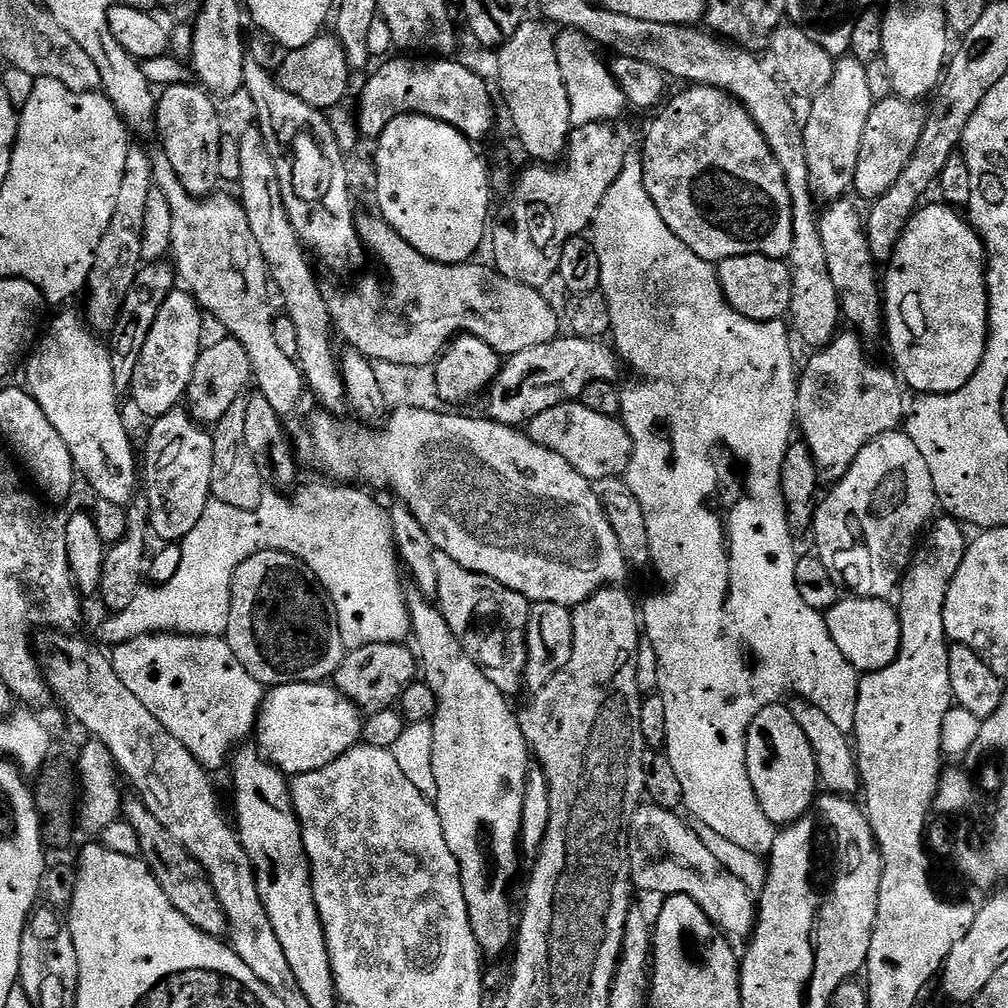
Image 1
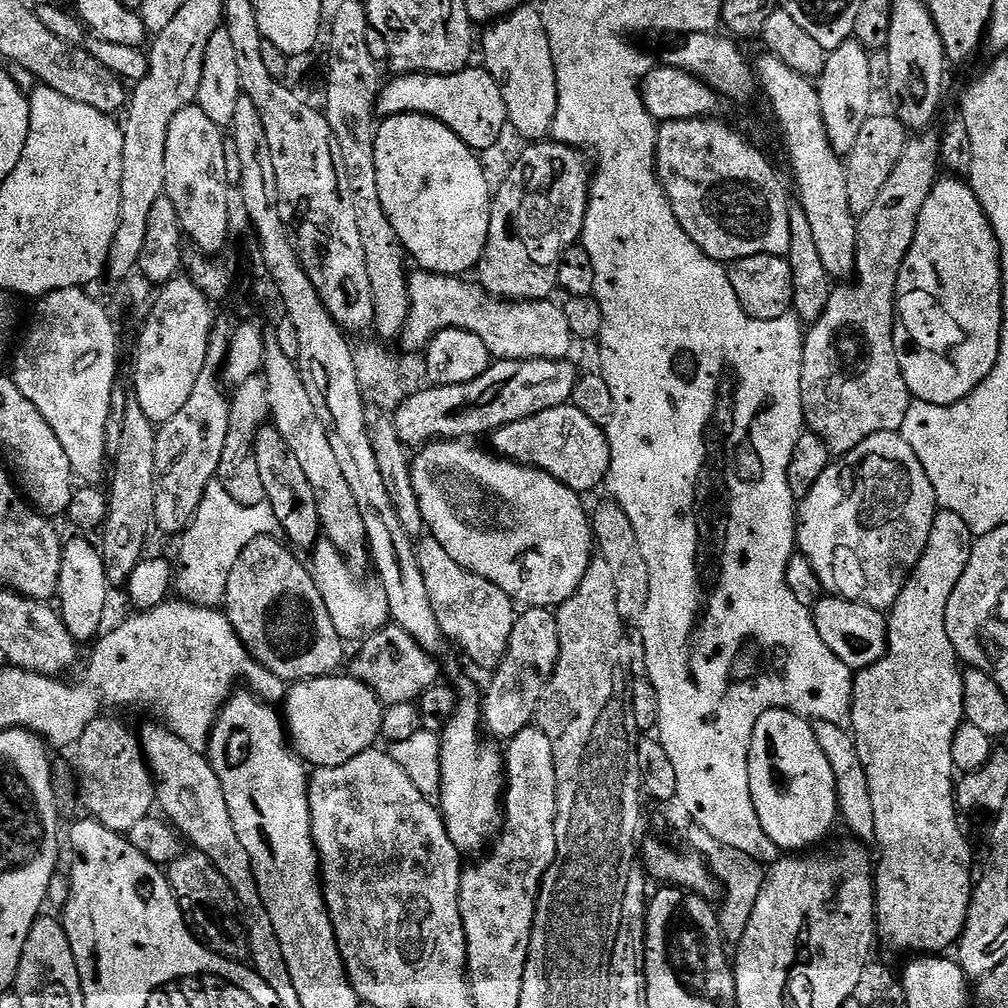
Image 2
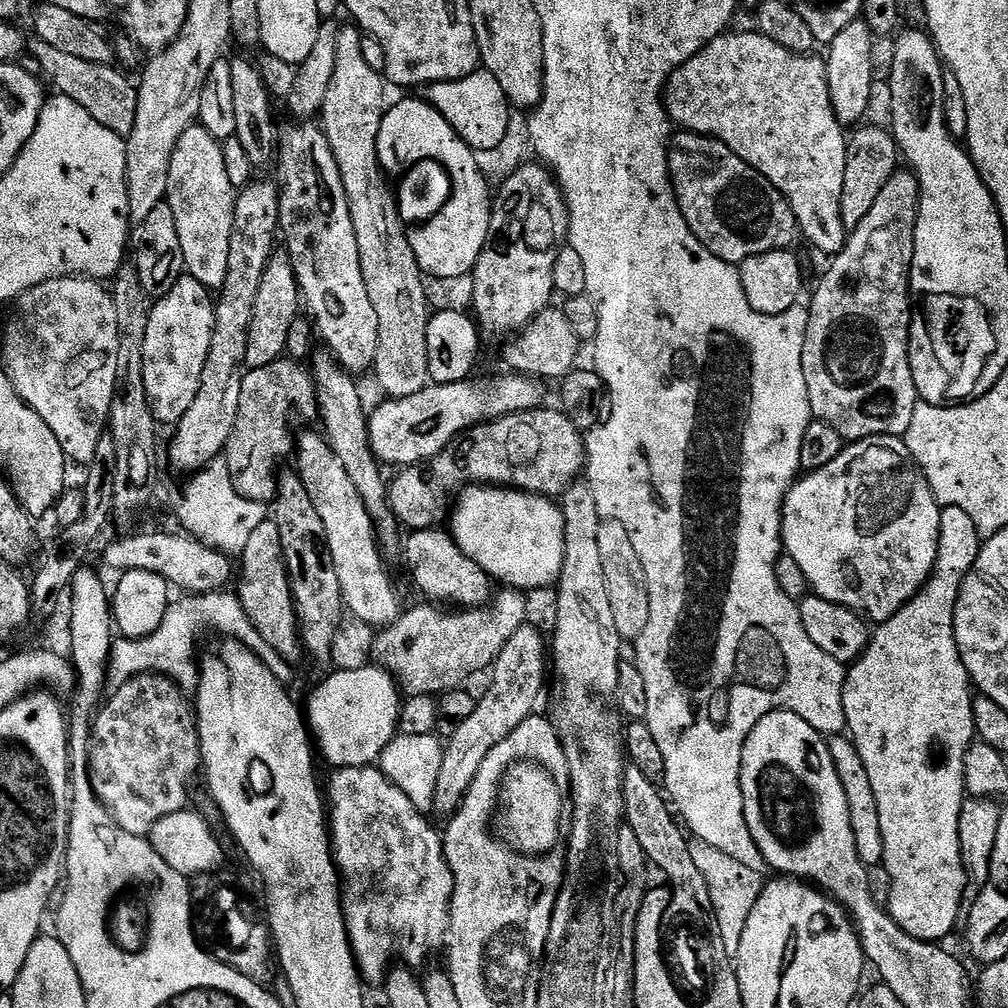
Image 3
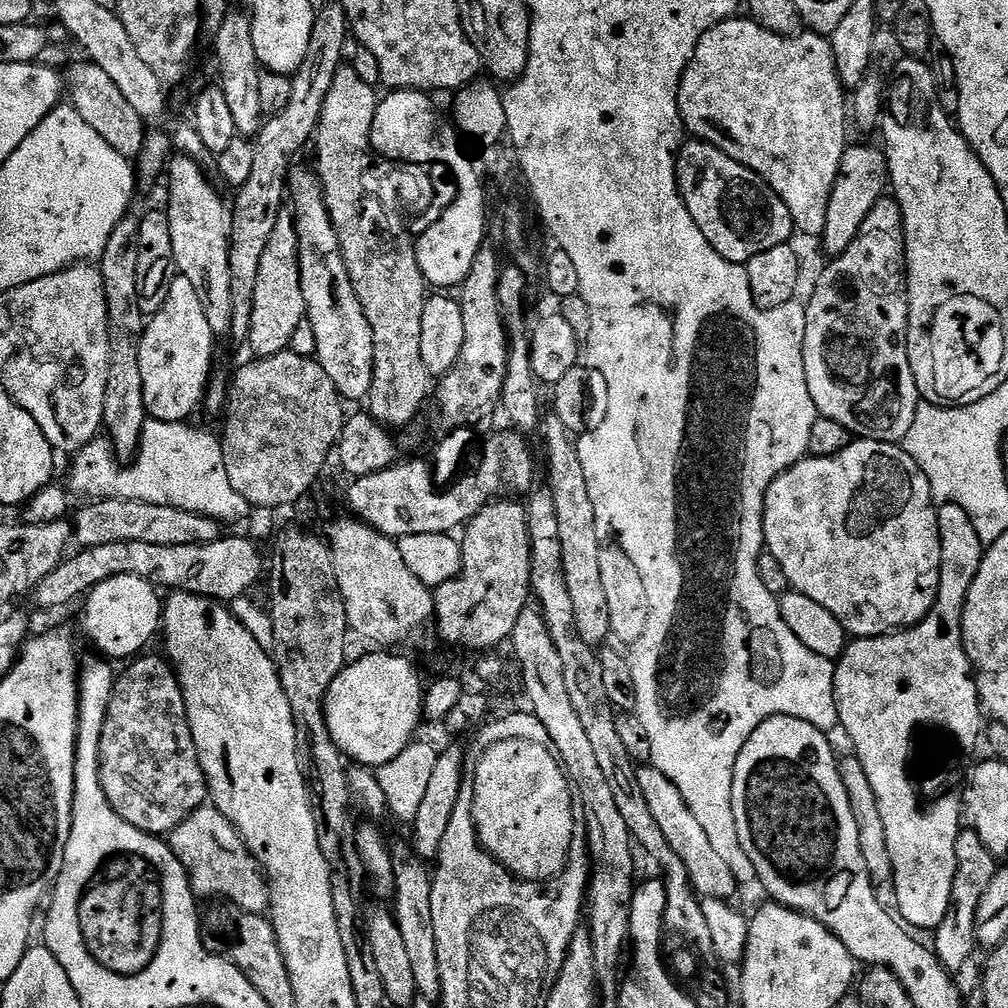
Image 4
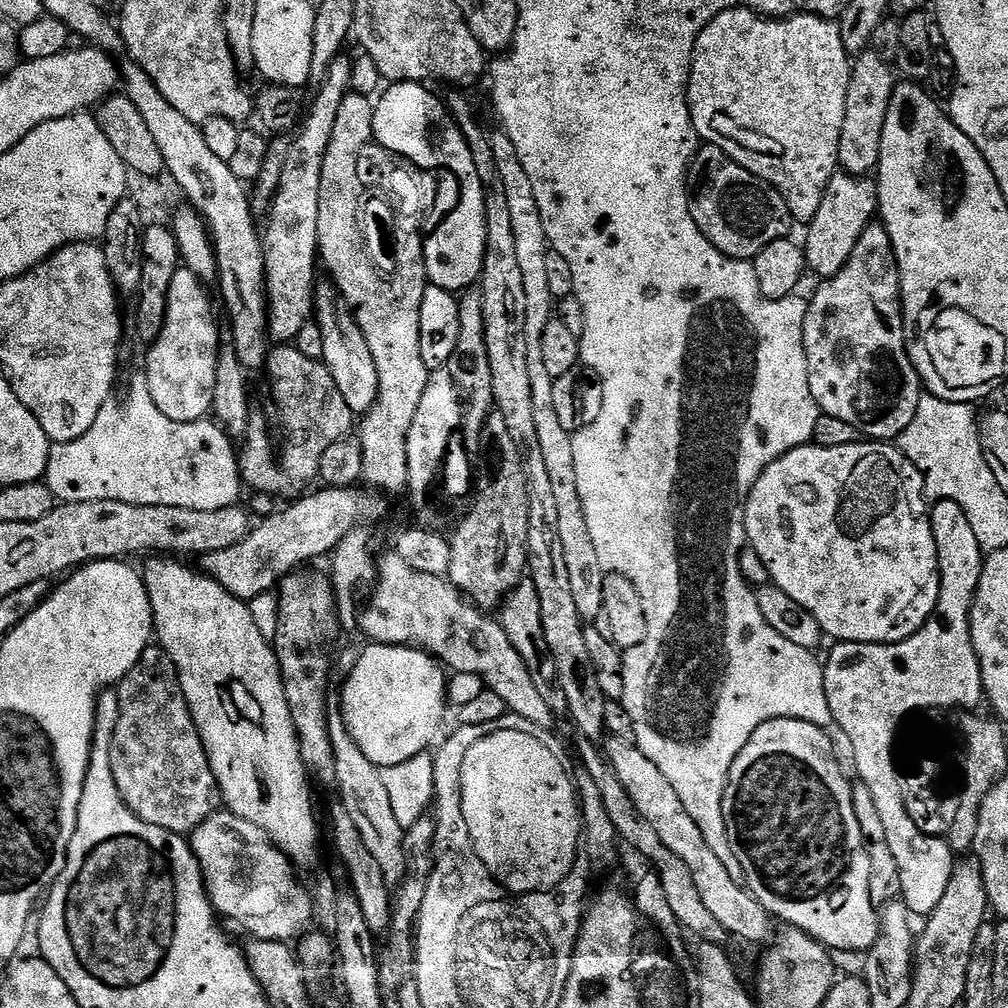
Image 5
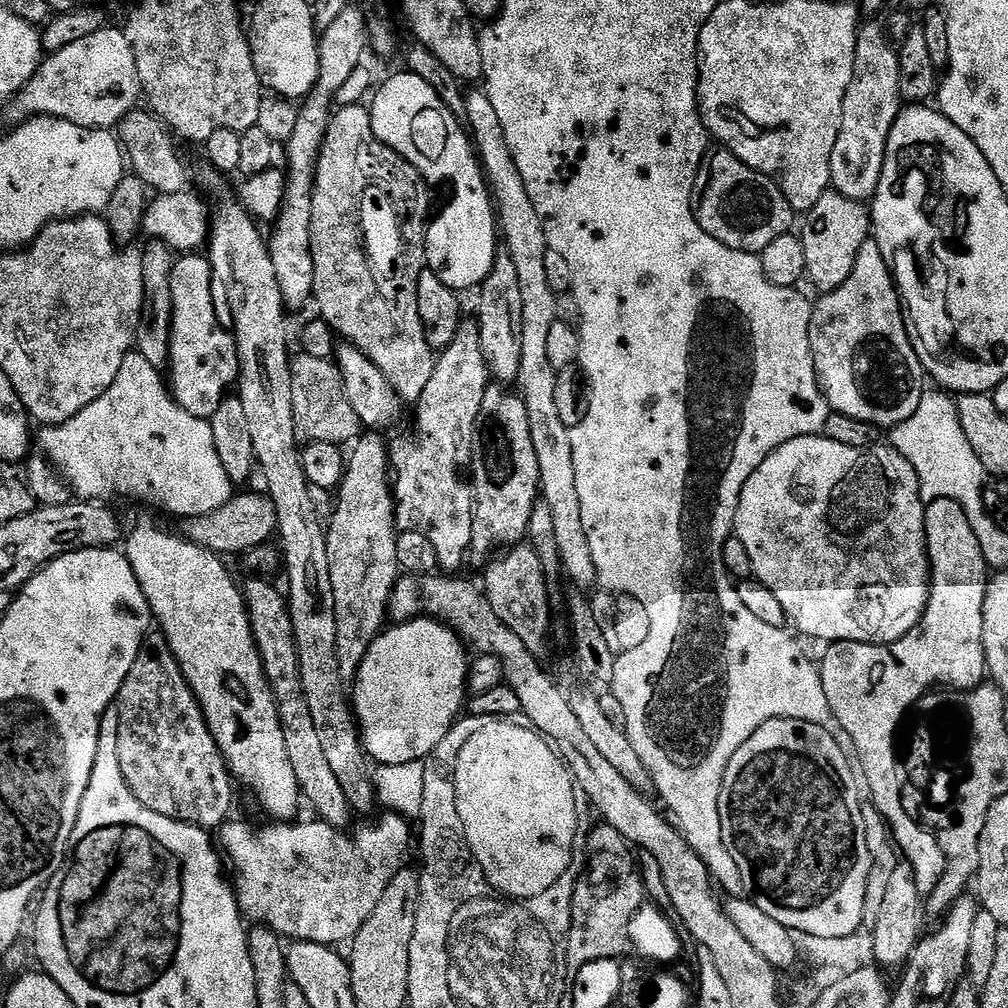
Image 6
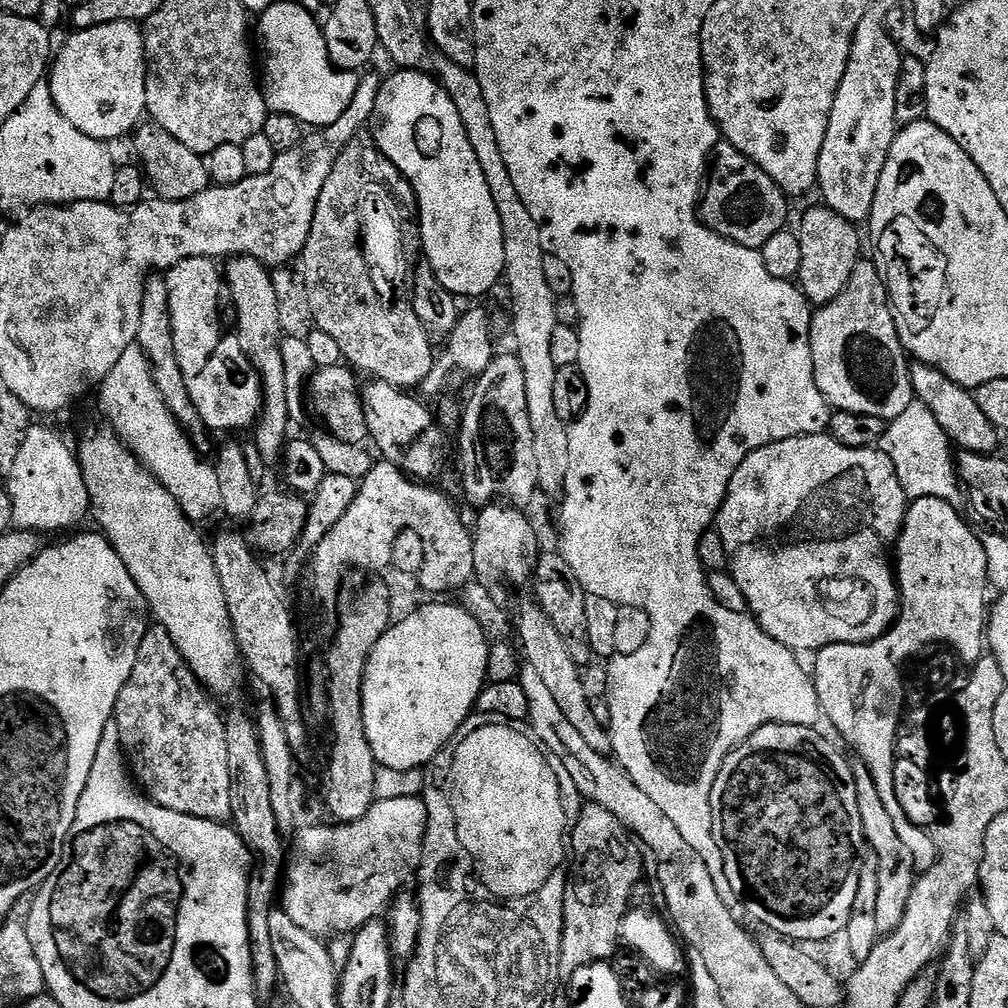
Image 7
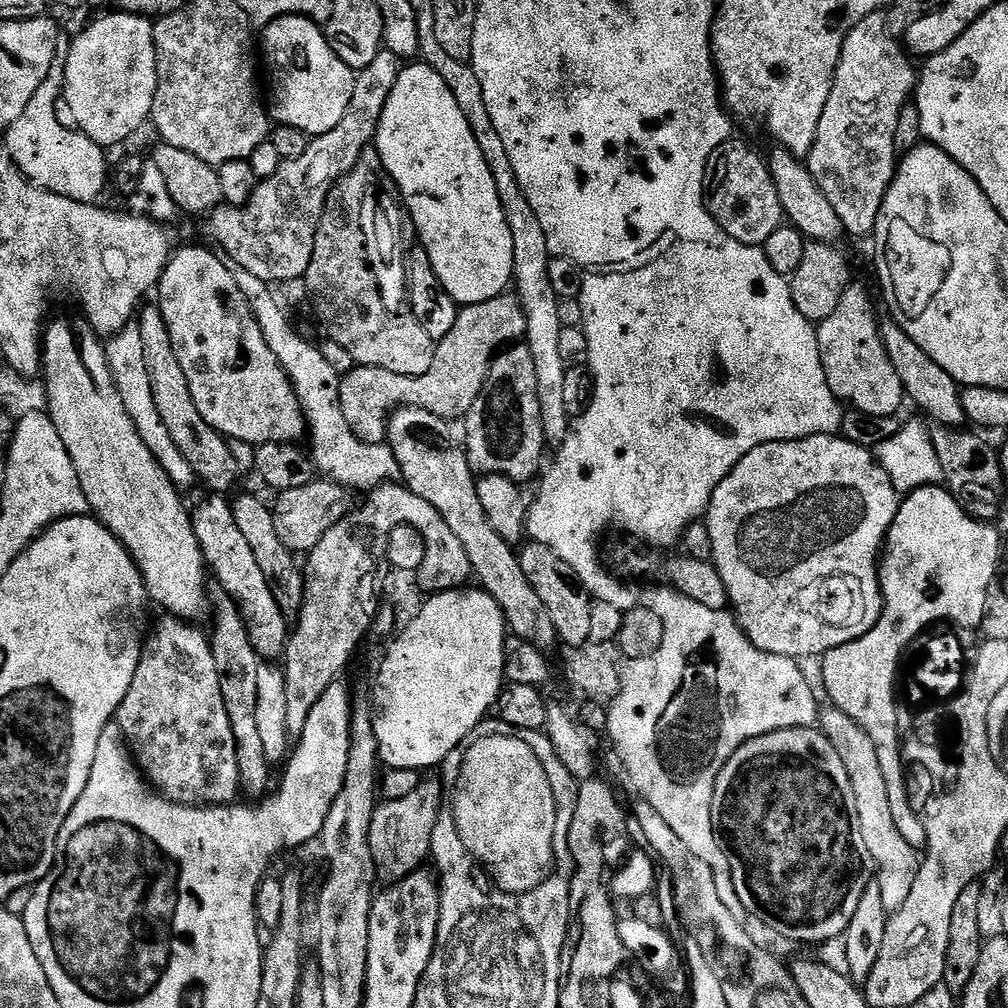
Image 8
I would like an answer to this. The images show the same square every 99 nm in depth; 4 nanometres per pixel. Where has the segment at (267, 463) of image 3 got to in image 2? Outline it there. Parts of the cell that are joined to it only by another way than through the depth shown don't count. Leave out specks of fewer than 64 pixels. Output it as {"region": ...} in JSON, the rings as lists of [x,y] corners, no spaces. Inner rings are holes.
{"region":[[[263,375],[250,378],[235,385],[230,396],[230,430],[226,430],[226,447],[222,449],[222,462],[218,482],[242,506],[265,503],[262,477],[258,474],[258,458],[255,457],[254,444],[258,430],[269,423],[270,398]]]}

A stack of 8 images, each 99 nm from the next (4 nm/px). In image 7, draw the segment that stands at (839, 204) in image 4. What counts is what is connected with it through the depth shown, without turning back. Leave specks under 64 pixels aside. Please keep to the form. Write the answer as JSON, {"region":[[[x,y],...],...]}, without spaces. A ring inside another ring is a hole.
{"region":[[[827,206],[812,208],[800,220],[798,235],[802,242],[802,266],[798,287],[809,304],[823,306],[834,302],[847,288],[856,265],[862,259],[860,232],[855,223]]]}

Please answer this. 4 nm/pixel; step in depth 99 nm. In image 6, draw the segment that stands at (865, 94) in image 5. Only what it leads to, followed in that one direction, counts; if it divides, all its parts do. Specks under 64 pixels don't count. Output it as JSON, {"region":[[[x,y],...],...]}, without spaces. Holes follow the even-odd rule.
{"region":[[[868,23],[856,33],[854,78],[846,90],[842,106],[842,130],[838,134],[838,142],[834,142],[834,154],[830,158],[831,187],[846,198],[861,202],[871,201],[876,195],[890,130],[902,107],[897,49],[888,39],[883,23]]]}

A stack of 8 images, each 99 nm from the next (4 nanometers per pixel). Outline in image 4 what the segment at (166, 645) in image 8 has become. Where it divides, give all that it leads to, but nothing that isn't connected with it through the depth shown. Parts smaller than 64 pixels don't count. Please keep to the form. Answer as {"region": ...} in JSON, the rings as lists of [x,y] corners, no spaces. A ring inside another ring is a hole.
{"region":[[[137,655],[127,665],[129,668],[117,675],[114,694],[110,698],[110,706],[106,710],[106,723],[102,725],[102,738],[100,739],[100,781],[110,806],[122,819],[130,822],[130,826],[134,826],[143,832],[148,832],[151,836],[163,837],[165,834],[171,834],[190,814],[194,814],[194,810],[205,807],[209,795],[208,783],[198,758],[198,750],[194,746],[194,734],[190,730],[188,711],[184,705],[184,688],[180,685],[180,679],[176,676],[176,669],[172,667],[171,663],[163,655],[160,655],[161,657],[148,655]]]}

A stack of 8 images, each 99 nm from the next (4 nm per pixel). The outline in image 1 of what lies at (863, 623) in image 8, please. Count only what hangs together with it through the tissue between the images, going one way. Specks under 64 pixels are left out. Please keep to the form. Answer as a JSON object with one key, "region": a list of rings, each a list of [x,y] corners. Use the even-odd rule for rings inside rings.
{"region":[[[904,430],[887,432],[885,436],[879,436],[871,440],[858,454],[858,458],[854,458],[850,470],[846,470],[846,474],[841,480],[836,481],[827,491],[828,497],[826,497],[825,500],[823,497],[823,499],[817,503],[816,517],[812,523],[810,533],[811,539],[816,539],[815,555],[824,563],[826,570],[830,570],[830,574],[835,576],[837,581],[839,581],[847,591],[848,588],[852,591],[849,593],[851,593],[853,597],[866,600],[888,600],[889,597],[891,597],[891,592],[895,593],[897,589],[899,589],[900,581],[904,579],[904,574],[908,571],[914,559],[914,553],[918,547],[918,541],[921,539],[922,533],[933,523],[934,517],[937,515],[937,513],[935,514],[936,510],[938,512],[934,482],[931,480],[930,469],[926,466],[926,461],[922,458],[921,451],[918,450],[917,446],[915,446],[914,442],[911,441]]]}

